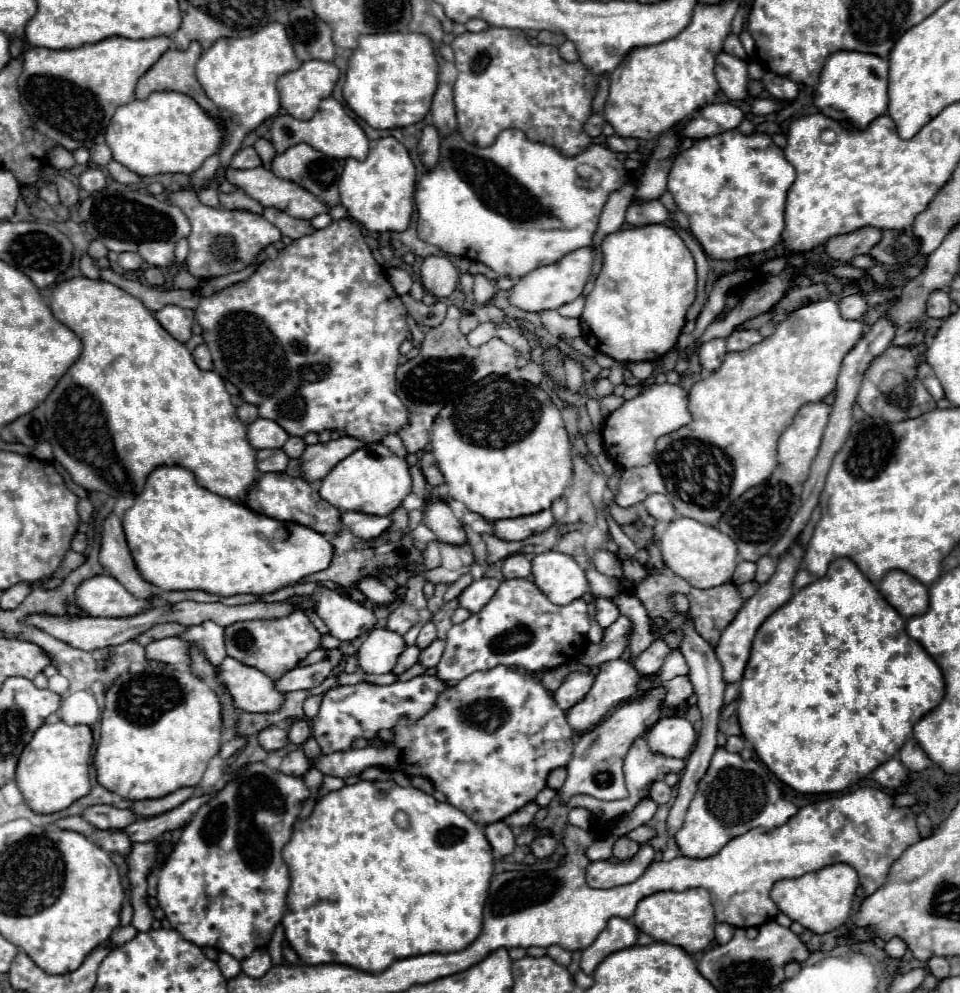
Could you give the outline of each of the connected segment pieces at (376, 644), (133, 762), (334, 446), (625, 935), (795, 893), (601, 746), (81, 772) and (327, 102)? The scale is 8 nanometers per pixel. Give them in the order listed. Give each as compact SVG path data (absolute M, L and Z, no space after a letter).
M372 629L356 653L358 667L368 675L390 673L404 647L402 635L390 629Z
M182 671L126 673L106 691L102 735L94 754L98 783L124 799L160 799L182 787L198 787L212 757L220 751L222 705L210 683Z
M346 435L328 443L308 445L300 457L302 479L306 479L308 483L316 483L324 479L326 473L330 473L330 469L338 461L342 461L344 457L348 457L350 453L354 453L354 449L360 449L362 445L364 445L362 441L354 437L346 437Z
M612 917L608 921L608 927L598 935L598 939L588 949L584 949L580 969L586 975L592 975L598 963L602 963L610 953L628 949L632 945L636 945L636 927L626 919Z
M836 863L796 879L780 879L772 887L770 897L778 905L778 909L786 913L792 921L798 921L800 925L804 925L814 933L826 933L826 931L838 929L848 921L856 887L858 887L856 871L850 865Z
M654 687L646 691L640 699L628 701L622 707L618 707L608 719L600 721L596 727L582 733L574 747L574 757L570 761L568 779L564 787L558 791L558 801L568 803L574 795L592 795L596 799L622 799L626 797L626 785L624 785L624 773L622 763L630 749L630 745L646 733L648 727L652 727L662 715L664 715L664 687Z
M62 721L44 723L26 745L16 767L16 785L24 801L36 813L56 813L70 807L90 791L88 769L92 759L92 731L86 725L66 725Z
M328 97L320 103L320 109L318 113L308 119L308 121L300 121L300 119L294 119L292 115L278 115L270 127L270 141L276 149L276 153L284 153L286 149L294 147L294 145L300 145L300 143L306 143L314 149L318 149L320 153L326 153L328 157L334 157L334 159L348 159L348 157L354 157L354 159L366 159L368 155L368 137L366 133L362 131L362 127L344 111L342 103L338 103L334 97Z

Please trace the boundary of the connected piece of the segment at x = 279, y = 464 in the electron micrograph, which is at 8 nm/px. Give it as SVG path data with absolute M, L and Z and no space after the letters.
M260 449L256 453L256 467L262 473L282 473L288 465L286 453L282 449Z

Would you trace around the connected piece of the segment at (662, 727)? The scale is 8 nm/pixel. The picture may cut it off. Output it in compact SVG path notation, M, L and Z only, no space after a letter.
M662 717L648 733L646 743L654 755L686 759L692 751L696 733L682 717Z

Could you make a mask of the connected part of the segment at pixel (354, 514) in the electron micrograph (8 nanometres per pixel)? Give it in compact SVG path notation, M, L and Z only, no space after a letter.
M344 511L340 515L340 521L350 533L354 533L356 537L362 537L362 539L374 539L386 527L390 527L388 517L378 517L378 515L358 513L358 511Z

